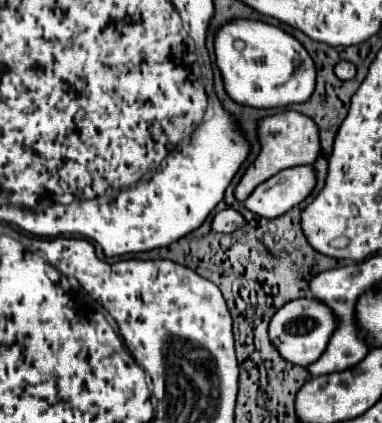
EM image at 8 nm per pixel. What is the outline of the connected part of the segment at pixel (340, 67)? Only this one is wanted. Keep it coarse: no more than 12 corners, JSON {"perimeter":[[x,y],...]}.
{"perimeter":[[349,61],[335,65],[335,75],[341,81],[353,79],[357,69]]}

